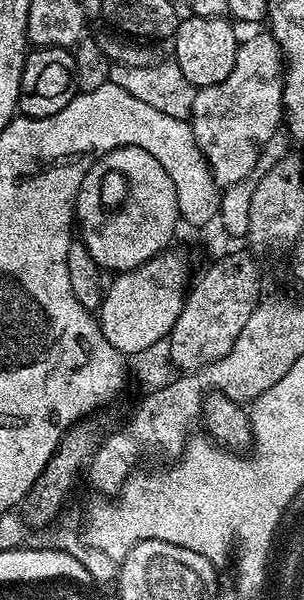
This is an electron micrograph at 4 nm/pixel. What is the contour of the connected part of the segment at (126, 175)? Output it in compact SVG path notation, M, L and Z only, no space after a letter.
M128 145L127 147L119 147L115 151L111 151L107 155L103 155L93 166L87 171L87 175L83 179L83 183L79 187L79 195L75 206L75 217L79 222L79 241L80 244L87 247L87 251L91 253L91 259L95 261L99 268L103 271L110 269L110 274L116 275L126 273L129 269L135 269L150 261L152 257L158 257L160 253L166 252L170 248L169 240L173 237L173 232L179 226L179 214L177 212L177 200L175 199L175 183L171 183L171 175L167 175L167 171L163 171L163 163L159 163L159 159L155 155L151 155L148 149L143 147L135 147Z

